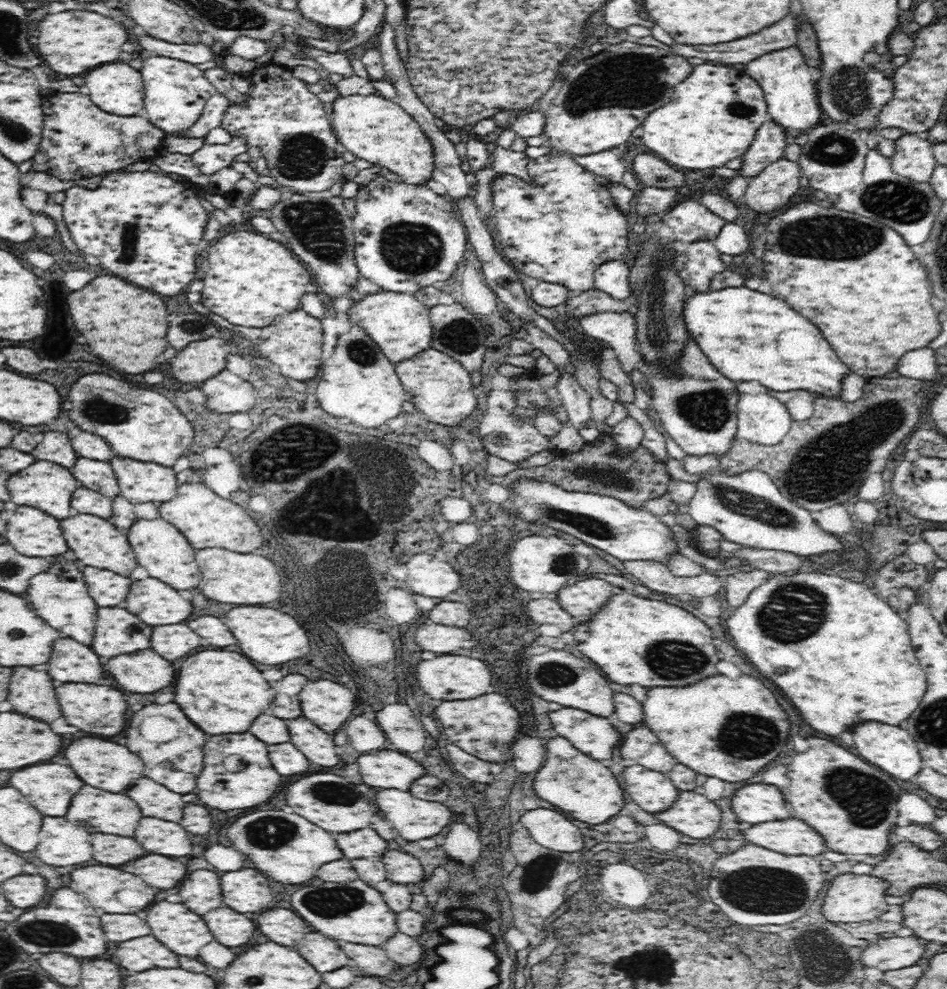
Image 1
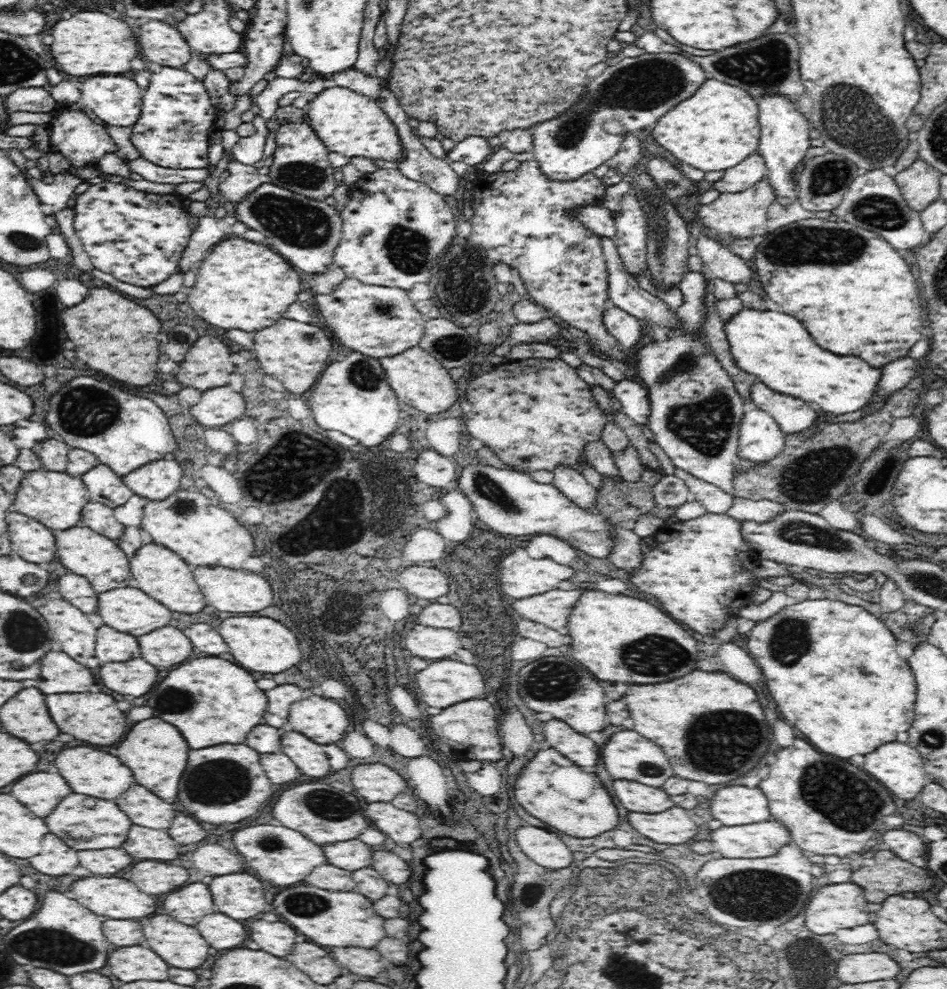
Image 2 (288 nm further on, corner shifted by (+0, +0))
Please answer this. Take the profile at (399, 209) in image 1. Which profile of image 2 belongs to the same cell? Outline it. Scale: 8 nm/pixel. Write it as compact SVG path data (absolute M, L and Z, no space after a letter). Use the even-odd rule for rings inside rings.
M376 170L372 174L362 174L362 178L350 186L350 200L342 210L344 232L338 248L334 250L334 264L346 272L348 278L356 278L372 286L388 286L410 290L414 284L430 282L438 268L442 254L448 250L456 236L456 220L444 196L434 192L428 184L410 180L400 170Z

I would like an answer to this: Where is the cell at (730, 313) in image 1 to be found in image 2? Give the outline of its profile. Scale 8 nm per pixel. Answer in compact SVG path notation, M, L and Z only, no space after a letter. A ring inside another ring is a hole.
M744 306L724 324L736 366L748 374L756 374L770 390L802 398L808 404L818 404L824 412L836 416L872 404L878 394L878 380L882 376L880 368L868 366L862 358L838 356L820 348L814 344L802 322L788 314L772 310L760 312Z

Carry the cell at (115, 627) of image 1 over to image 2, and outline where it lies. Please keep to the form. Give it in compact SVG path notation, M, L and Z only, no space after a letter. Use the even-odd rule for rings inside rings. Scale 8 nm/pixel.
M110 626L98 628L96 638L96 658L102 662L126 662L130 658L140 658L138 638L126 632L110 630Z

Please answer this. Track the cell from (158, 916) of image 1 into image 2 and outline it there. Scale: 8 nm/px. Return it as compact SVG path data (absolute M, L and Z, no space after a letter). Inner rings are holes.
M148 916L144 924L146 948L158 954L172 968L194 970L208 960L210 944L204 942L198 928L176 922L172 916Z

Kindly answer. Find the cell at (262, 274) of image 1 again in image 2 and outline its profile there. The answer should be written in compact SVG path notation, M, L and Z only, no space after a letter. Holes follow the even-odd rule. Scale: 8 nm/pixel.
M230 238L214 246L206 260L202 260L196 284L188 292L188 304L212 326L256 332L280 320L286 308L298 300L298 292L298 274L286 260L262 244Z

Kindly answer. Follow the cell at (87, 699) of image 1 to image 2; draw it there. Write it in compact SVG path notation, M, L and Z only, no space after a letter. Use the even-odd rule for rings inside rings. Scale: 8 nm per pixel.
M86 692L86 694L50 694L46 696L46 706L50 716L58 724L60 732L74 736L76 740L94 744L94 746L110 746L126 734L126 714L118 710L116 700L102 692Z

